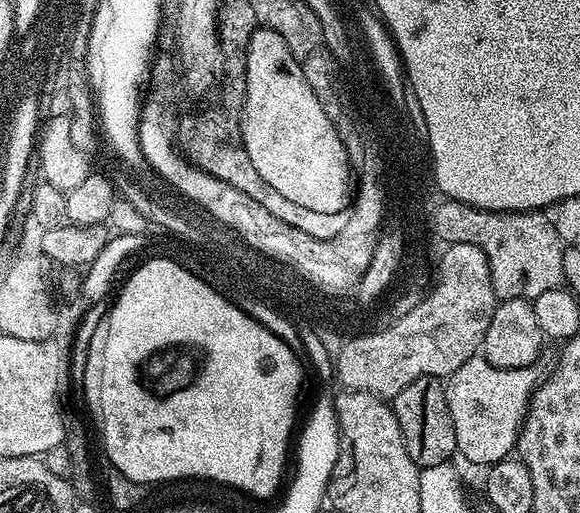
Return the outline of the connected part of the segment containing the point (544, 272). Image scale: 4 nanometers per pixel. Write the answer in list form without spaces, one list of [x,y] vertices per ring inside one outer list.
[[[454,200],[438,212],[437,230],[450,240],[465,240],[479,246],[489,263],[489,284],[498,301],[532,302],[543,290],[564,285],[563,245],[555,226],[547,222],[544,211],[488,212]]]

